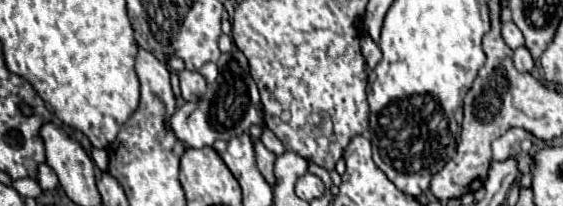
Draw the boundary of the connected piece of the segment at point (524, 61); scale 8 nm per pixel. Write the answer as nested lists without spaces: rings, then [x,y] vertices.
[[[519,47],[515,49],[515,57],[513,57],[513,63],[517,67],[517,71],[523,71],[523,73],[531,73],[535,63],[533,63],[533,57],[531,53],[525,49],[525,47]]]

